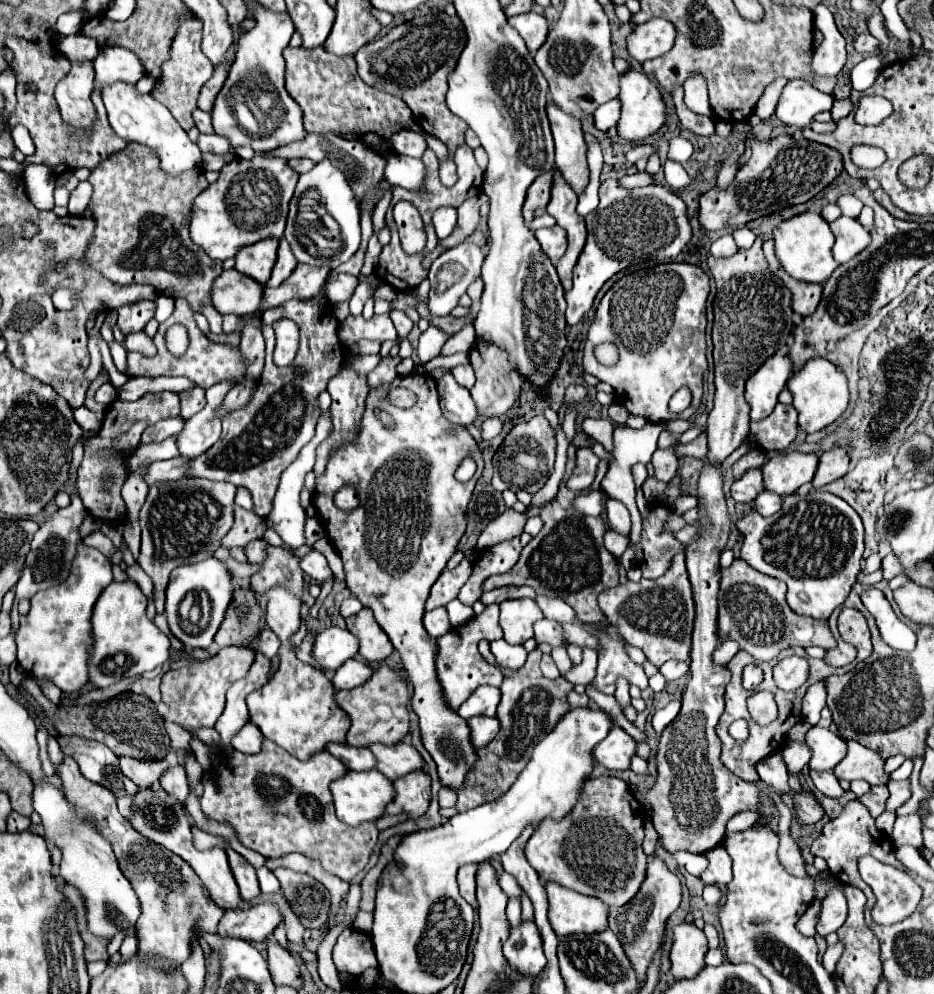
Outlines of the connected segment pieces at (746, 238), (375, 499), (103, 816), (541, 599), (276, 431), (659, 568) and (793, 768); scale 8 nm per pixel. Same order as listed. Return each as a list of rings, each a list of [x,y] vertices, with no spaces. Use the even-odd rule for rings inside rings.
[[[747,227],[735,229],[731,235],[733,235],[733,239],[737,241],[737,245],[739,245],[739,247],[751,247],[751,245],[753,245],[753,241],[755,241],[755,233],[753,233],[753,231],[749,231]]]
[[[429,373],[409,375],[407,379],[397,377],[389,387],[369,393],[357,439],[343,443],[331,455],[325,475],[317,477],[313,499],[319,519],[327,529],[327,539],[341,555],[347,589],[363,605],[373,609],[377,623],[401,653],[415,687],[411,705],[419,717],[423,745],[437,763],[443,787],[453,791],[463,789],[477,751],[471,743],[467,719],[449,707],[439,685],[435,673],[437,641],[425,631],[423,615],[433,583],[445,569],[447,559],[457,551],[457,543],[465,533],[467,503],[481,471],[483,459],[477,441],[465,427],[451,425],[443,417],[435,379]],[[395,387],[417,393],[417,405],[411,409],[393,407],[387,393]],[[375,407],[393,415],[393,431],[381,427],[373,415]],[[467,455],[477,463],[477,473],[467,483],[461,483],[455,479],[455,471]],[[343,485],[351,485],[359,493],[359,507],[353,511],[343,511],[333,503],[335,493]]]
[[[65,757],[59,769],[59,777],[63,781],[63,793],[67,795],[67,801],[77,809],[83,819],[93,821],[99,833],[111,843],[119,869],[131,881],[133,891],[139,897],[141,917],[135,925],[139,937],[139,951],[147,953],[153,965],[155,959],[165,957],[167,961],[159,963],[159,967],[179,967],[191,953],[189,939],[199,937],[199,931],[215,933],[223,911],[215,907],[215,903],[211,903],[207,889],[203,887],[195,871],[189,867],[189,863],[183,861],[179,855],[171,853],[169,849],[159,847],[157,843],[147,841],[141,833],[137,833],[131,823],[127,823],[127,819],[117,811],[115,795],[105,787],[87,781],[81,775],[75,759]]]
[[[537,595],[535,599],[541,607],[541,611],[545,613],[547,619],[553,619],[557,623],[573,623],[575,621],[575,611],[563,601],[563,599],[555,599],[555,597],[547,597],[547,595]]]
[[[327,281],[323,283],[319,297],[315,297],[315,299],[305,299],[305,301],[291,299],[291,301],[279,305],[279,307],[263,311],[261,319],[263,319],[263,325],[265,325],[263,337],[265,337],[265,343],[267,343],[267,351],[265,351],[265,369],[263,369],[261,381],[255,389],[255,395],[243,411],[235,411],[233,415],[223,419],[223,435],[221,435],[219,443],[215,443],[215,447],[211,447],[207,453],[191,459],[191,477],[205,477],[205,479],[211,479],[211,481],[229,481],[229,483],[247,487],[251,497],[253,497],[253,505],[259,511],[259,517],[269,515],[269,511],[273,507],[273,497],[275,497],[281,473],[297,459],[303,445],[307,445],[313,439],[315,425],[317,425],[317,419],[319,419],[319,413],[321,413],[319,401],[317,401],[319,393],[327,389],[329,379],[335,377],[343,369],[343,363],[347,359],[347,347],[341,345],[341,341],[339,341],[339,335],[337,335],[339,333],[339,321],[333,315],[333,303],[325,295],[325,285],[327,285]],[[281,317],[287,317],[287,319],[295,321],[297,327],[299,327],[299,351],[297,351],[295,361],[287,367],[277,367],[273,363],[275,341],[273,341],[271,323],[275,323]]]
[[[653,505],[649,507],[649,513],[643,519],[637,561],[645,579],[657,579],[665,575],[667,569],[671,567],[675,553],[685,551],[685,545],[675,539],[673,531],[667,531],[663,527],[669,513],[671,513],[669,507]],[[663,547],[669,547],[669,551],[663,553]]]
[[[789,741],[787,747],[783,747],[783,751],[781,751],[783,759],[785,759],[785,763],[787,763],[789,771],[791,771],[789,781],[791,781],[793,791],[799,791],[799,777],[797,775],[809,763],[809,757],[811,757],[809,751],[811,749],[809,749],[809,745],[805,741]]]

